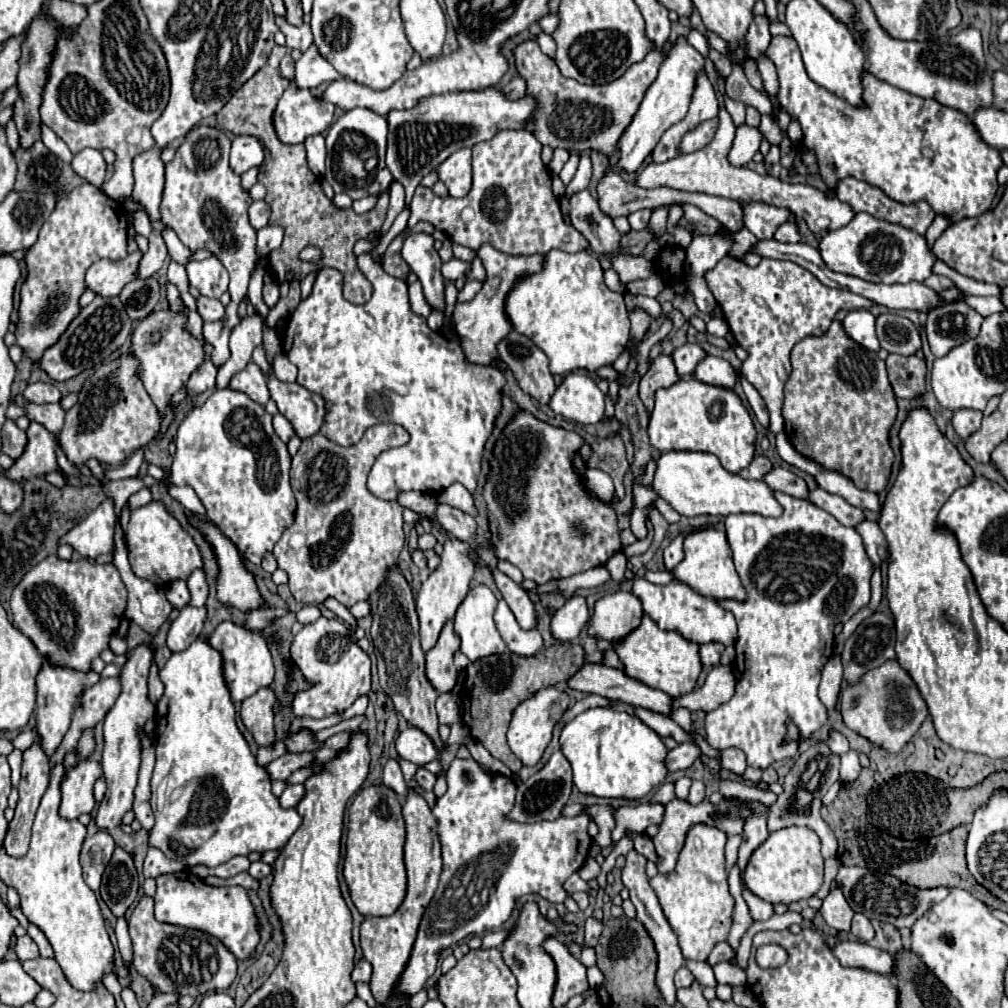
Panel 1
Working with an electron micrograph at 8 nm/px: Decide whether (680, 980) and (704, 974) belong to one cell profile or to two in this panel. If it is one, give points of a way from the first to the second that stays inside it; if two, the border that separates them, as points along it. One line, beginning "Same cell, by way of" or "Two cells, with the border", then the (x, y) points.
Two cells, with the border (684, 966), (687, 967), (693, 973), (696, 980)

